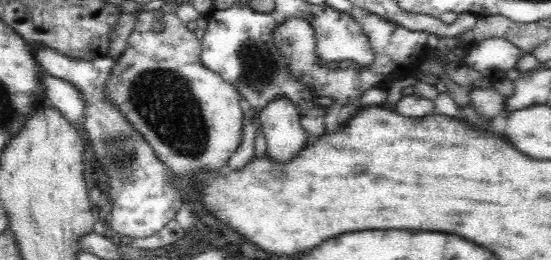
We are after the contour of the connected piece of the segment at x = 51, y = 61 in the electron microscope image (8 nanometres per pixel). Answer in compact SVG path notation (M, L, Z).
M34 42L30 46L33 49L33 58L42 70L80 88L85 98L86 117L81 123L84 129L86 128L96 159L104 165L112 181L112 199L115 203L111 218L112 231L121 233L127 240L152 237L174 219L182 207L182 200L176 189L176 181L170 179L172 172L154 157L146 141L107 99L107 92L104 91L105 81L115 60L106 56L91 60L74 59L40 42Z

